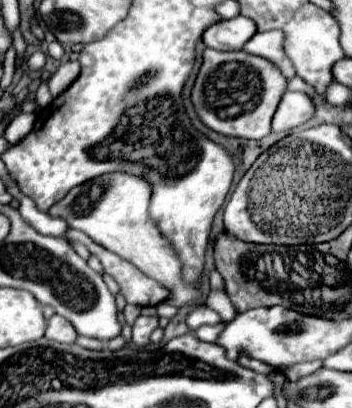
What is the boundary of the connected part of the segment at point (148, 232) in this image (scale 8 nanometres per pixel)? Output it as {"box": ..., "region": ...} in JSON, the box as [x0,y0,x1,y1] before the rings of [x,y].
{"box":[48,174,198,306],"region":[[[104,174],[86,184],[72,188],[60,202],[56,202],[48,214],[54,218],[62,218],[70,228],[82,230],[96,244],[106,250],[120,254],[124,260],[138,266],[144,274],[158,280],[170,290],[168,302],[174,306],[184,306],[198,296],[198,284],[188,286],[180,278],[180,262],[172,252],[172,246],[164,236],[160,236],[156,224],[148,216],[148,200],[150,200],[150,184],[138,176],[130,174]]]}

